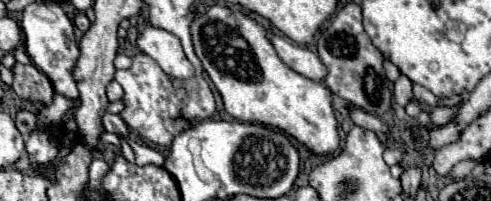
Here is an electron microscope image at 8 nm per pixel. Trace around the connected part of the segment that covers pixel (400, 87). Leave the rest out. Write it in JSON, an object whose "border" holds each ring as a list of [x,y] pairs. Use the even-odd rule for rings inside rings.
{"border":[[[401,75],[401,77],[395,81],[395,99],[397,99],[399,105],[405,107],[405,105],[413,99],[411,87],[413,87],[413,83],[411,83],[405,75]]]}

